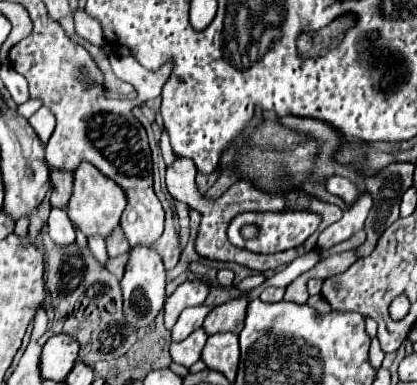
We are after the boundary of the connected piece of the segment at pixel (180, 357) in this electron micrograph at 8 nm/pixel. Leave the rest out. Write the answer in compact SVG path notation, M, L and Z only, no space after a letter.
M198 328L186 340L172 342L170 344L172 360L182 364L182 366L186 366L186 368L190 368L196 360L200 360L200 352L202 352L202 348L206 344L206 338L208 338L208 334L202 328Z

